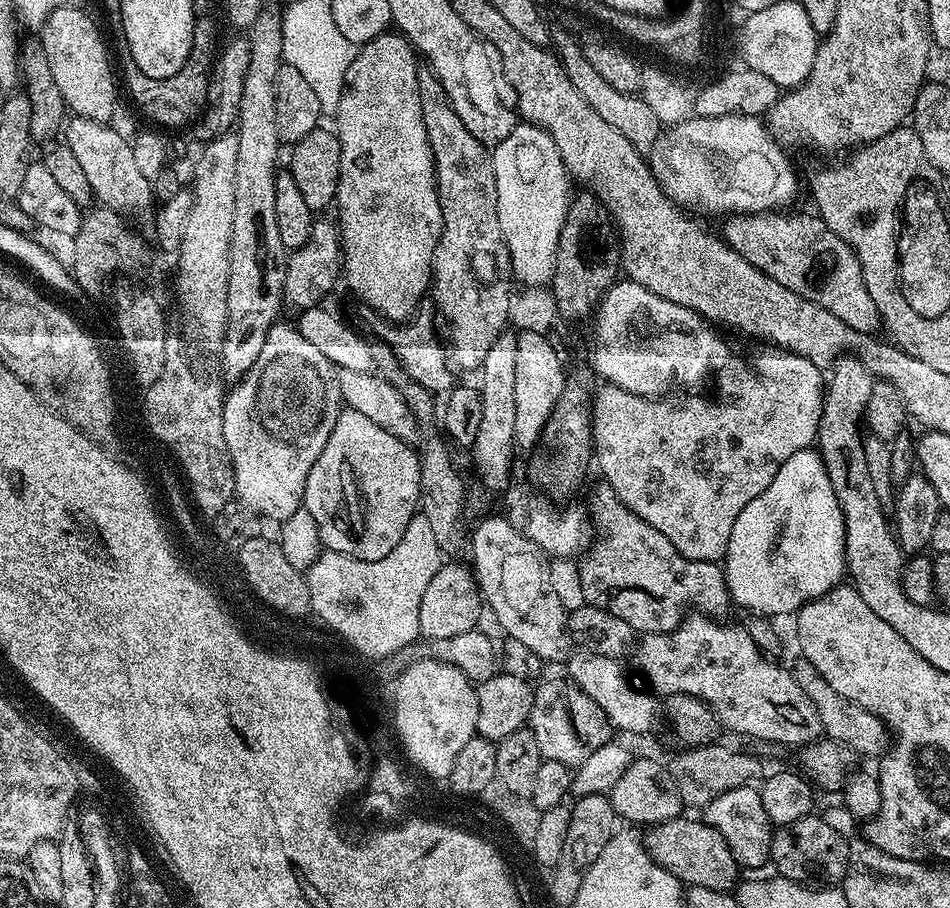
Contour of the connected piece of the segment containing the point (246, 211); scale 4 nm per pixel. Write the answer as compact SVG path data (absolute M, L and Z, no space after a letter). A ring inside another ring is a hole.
M272 6L265 7L263 12L258 14L258 18L252 23L250 29L250 35L248 41L250 42L250 70L246 70L246 86L242 90L242 106L240 107L240 114L238 117L238 131L236 141L238 142L238 167L237 173L234 174L234 226L232 227L232 233L230 234L229 244L229 266L230 266L230 278L228 282L228 289L226 290L226 306L228 307L228 325L226 326L226 334L223 340L219 341L218 348L220 348L220 368L224 371L224 376L229 382L235 382L241 380L250 370L250 366L254 366L254 362L258 358L258 354L262 354L262 346L266 346L266 338L268 332L272 329L272 325L277 323L278 317L276 316L282 309L282 297L283 297L283 278L286 261L286 249L282 238L278 234L278 217L274 214L274 186L276 185L276 174L278 171L278 165L276 165L276 159L280 156L280 149L282 149L282 143L278 134L278 127L275 121L275 84L278 78L281 65L284 64L284 55L282 54L282 12L278 7L272 8Z

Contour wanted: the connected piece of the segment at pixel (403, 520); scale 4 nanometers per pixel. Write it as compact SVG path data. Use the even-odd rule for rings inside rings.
M345 407L318 462L310 470L304 487L302 507L310 512L317 524L320 543L327 551L353 556L355 560L376 560L386 557L406 534L406 526L418 515L420 503L420 457L417 449L406 440L399 440L390 430L382 430L378 422Z

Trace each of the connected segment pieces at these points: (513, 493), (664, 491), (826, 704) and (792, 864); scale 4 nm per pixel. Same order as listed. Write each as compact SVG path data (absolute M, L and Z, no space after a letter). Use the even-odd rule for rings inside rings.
M514 484L503 493L505 494L503 511L506 513L507 520L526 538L536 542L549 557L573 556L576 558L593 543L594 525L589 513L583 507L580 509L578 505L572 504L565 512L559 512L546 497L535 496L524 484Z
M768 346L765 349L765 352L758 353L752 360L753 366L756 367L756 376L742 377L740 384L736 384L732 388L733 396L724 396L721 400L703 400L702 397L696 396L700 394L689 395L692 396L689 400L680 401L668 400L672 398L635 396L610 383L600 386L604 388L595 389L591 407L592 450L595 467L600 467L600 472L604 475L601 476L603 483L610 485L617 498L631 512L638 514L638 518L650 522L650 526L654 526L654 530L658 530L658 534L664 534L674 546L674 550L678 550L686 558L723 561L726 550L730 546L730 530L734 530L734 522L738 519L738 514L742 514L746 502L758 498L758 494L762 494L762 490L766 490L766 486L770 486L770 482L774 482L774 474L778 474L782 462L786 462L786 458L790 458L790 454L803 448L813 447L816 431L820 428L820 417L824 410L826 395L825 385L823 383L820 385L822 370L818 366L814 366L814 362L810 362L805 356L797 356L795 352L775 346Z
M803 658L797 659L797 661L796 665L791 665L790 671L798 682L798 686L802 686L802 690L806 690L806 698L810 698L810 702L814 702L814 710L818 710L821 733L827 739L846 746L857 757L879 757L890 743L883 720L870 710L842 698L842 694L838 694L838 690L834 690L834 686L830 686L826 682L826 678L822 678L822 674L818 674L818 670L810 661Z
M819 814L798 818L798 822L781 824L772 833L771 867L787 880L819 882L824 886L841 883L848 865L849 837L844 837L832 824L827 824Z

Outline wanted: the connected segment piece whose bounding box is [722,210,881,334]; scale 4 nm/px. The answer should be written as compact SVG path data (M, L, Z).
M788 210L767 212L741 212L727 217L722 238L742 258L746 258L758 270L762 270L774 282L786 286L812 300L818 306L830 310L846 326L865 334L881 323L880 314L866 290L862 278L862 266L854 250L819 215L807 216L796 212L791 216Z

